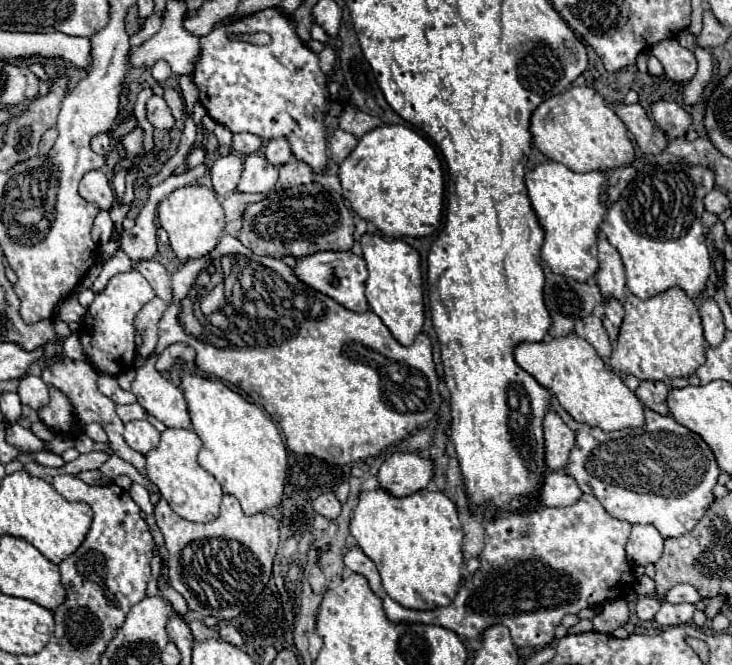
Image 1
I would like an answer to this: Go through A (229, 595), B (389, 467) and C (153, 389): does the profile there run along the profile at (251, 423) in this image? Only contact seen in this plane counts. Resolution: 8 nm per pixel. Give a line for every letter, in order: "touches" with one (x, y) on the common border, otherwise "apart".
A: touches (241, 506)
B: apart
C: touches (187, 407)

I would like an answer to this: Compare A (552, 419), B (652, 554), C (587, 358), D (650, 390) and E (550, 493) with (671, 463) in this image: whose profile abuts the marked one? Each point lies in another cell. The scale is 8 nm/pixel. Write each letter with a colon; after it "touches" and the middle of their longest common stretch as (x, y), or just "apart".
A: touches (571, 450)
B: touches (651, 525)
C: touches (617, 429)
D: touches (657, 413)
E: touches (573, 479)

